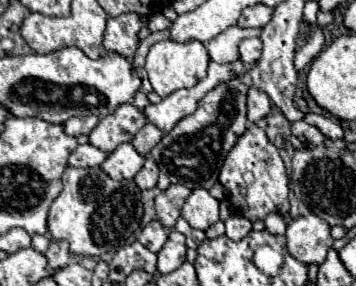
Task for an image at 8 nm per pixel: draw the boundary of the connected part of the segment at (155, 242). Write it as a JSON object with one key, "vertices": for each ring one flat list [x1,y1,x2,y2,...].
{"vertices":[[158,220,150,222,138,236,138,242,144,244,152,252,160,252,166,240,168,240,168,230]]}

